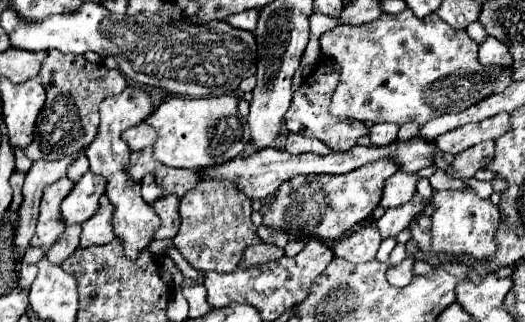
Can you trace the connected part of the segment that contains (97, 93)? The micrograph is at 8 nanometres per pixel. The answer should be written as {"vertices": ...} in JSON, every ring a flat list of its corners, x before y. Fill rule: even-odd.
{"vertices":[[48,50,48,62,42,66,40,80,46,90,46,104,36,122,34,142,24,150,30,160,62,160,88,148,98,134,98,104,126,88,120,70,110,70,104,64,90,64,82,56,56,50]]}

